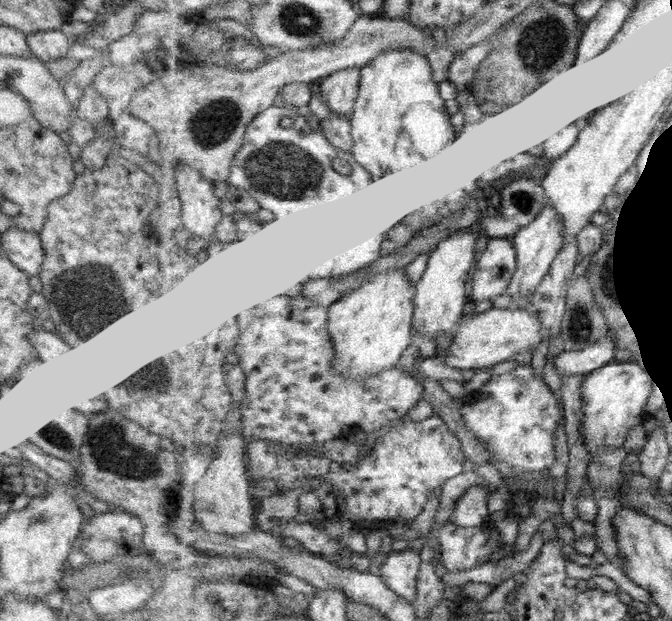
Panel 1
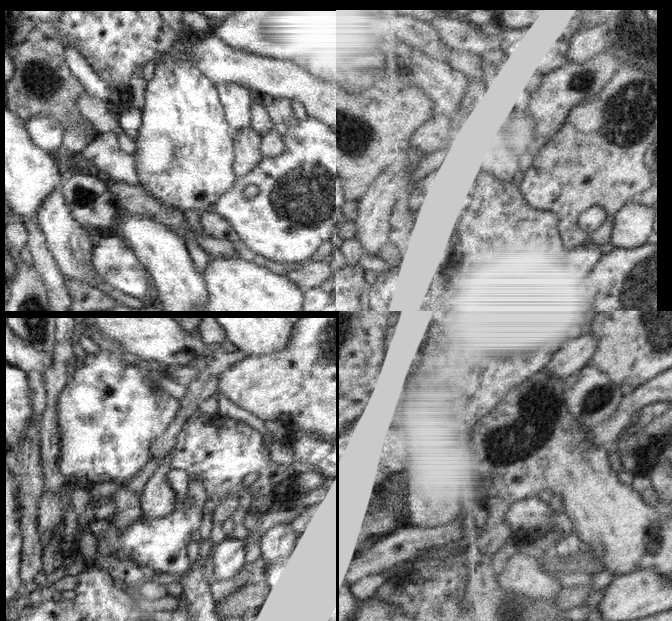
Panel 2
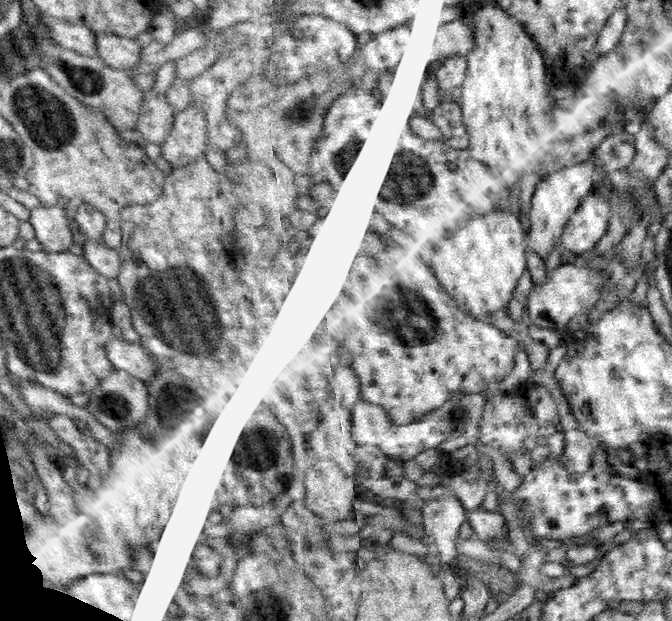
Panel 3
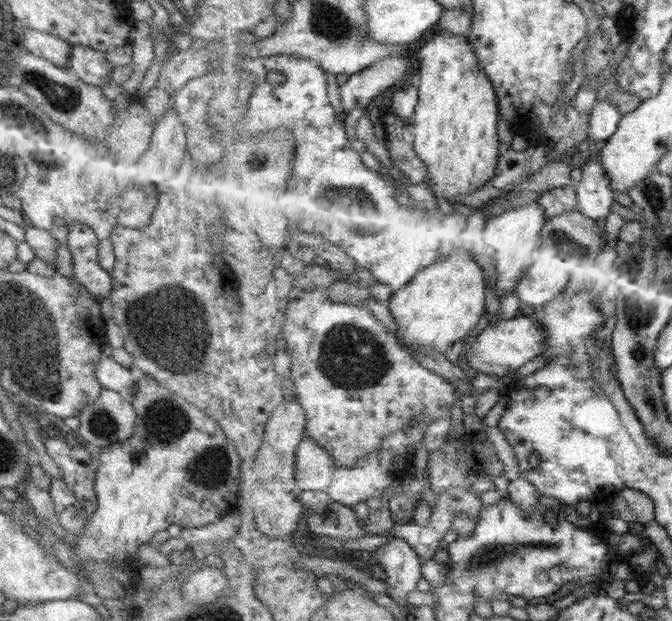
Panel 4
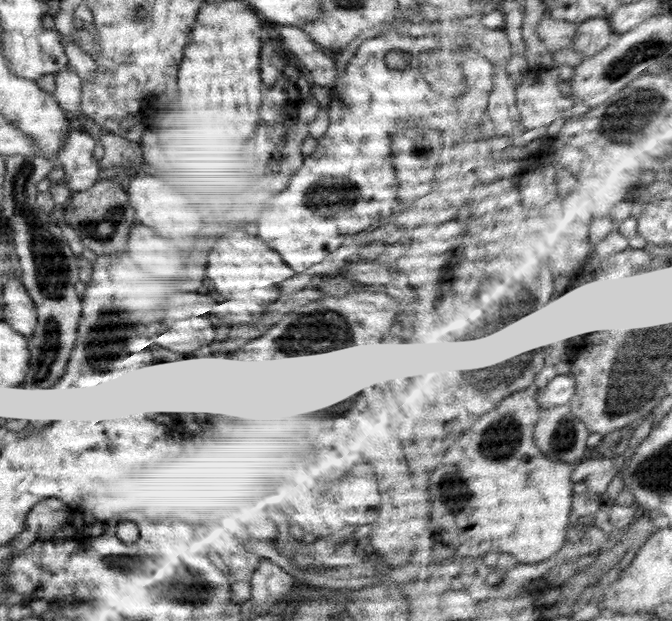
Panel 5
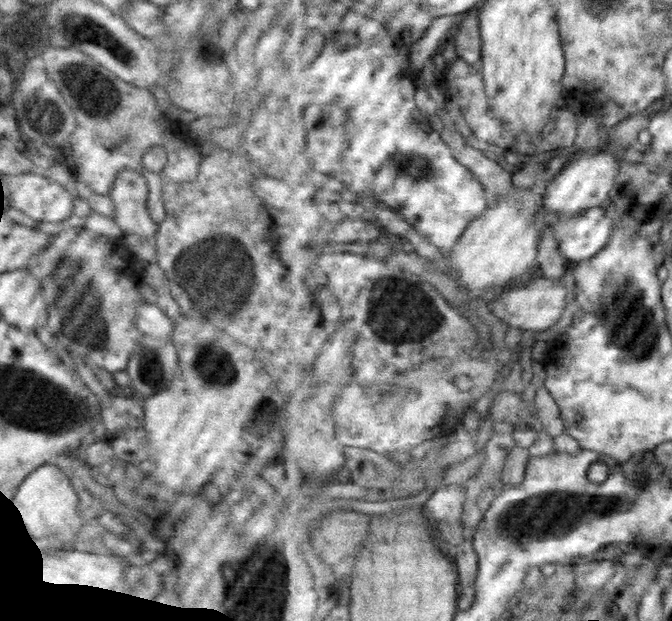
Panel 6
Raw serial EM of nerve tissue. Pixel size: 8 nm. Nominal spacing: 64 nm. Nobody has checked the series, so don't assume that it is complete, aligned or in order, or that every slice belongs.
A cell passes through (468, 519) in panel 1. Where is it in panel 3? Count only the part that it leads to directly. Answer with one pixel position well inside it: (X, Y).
(579, 452)

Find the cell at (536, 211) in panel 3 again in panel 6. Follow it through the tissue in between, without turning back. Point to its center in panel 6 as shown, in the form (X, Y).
(585, 184)

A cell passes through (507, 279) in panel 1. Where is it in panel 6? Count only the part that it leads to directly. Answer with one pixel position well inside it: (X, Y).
(581, 237)

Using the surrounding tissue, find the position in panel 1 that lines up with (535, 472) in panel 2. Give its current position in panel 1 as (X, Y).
(114, 489)

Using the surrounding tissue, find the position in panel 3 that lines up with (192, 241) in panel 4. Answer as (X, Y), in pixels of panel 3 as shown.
(196, 215)

